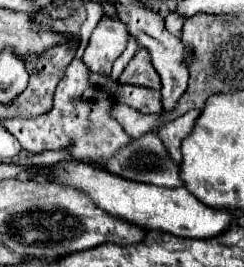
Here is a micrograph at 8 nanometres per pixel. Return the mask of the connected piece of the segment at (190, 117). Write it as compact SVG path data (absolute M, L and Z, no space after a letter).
M194 109L194 111L188 111L188 113L184 113L182 117L170 121L170 123L166 123L166 125L162 125L162 127L158 129L160 139L166 143L166 149L170 151L170 157L172 157L176 163L182 161L180 143L182 143L184 137L188 137L188 135L192 133L198 117L200 117L200 111Z

